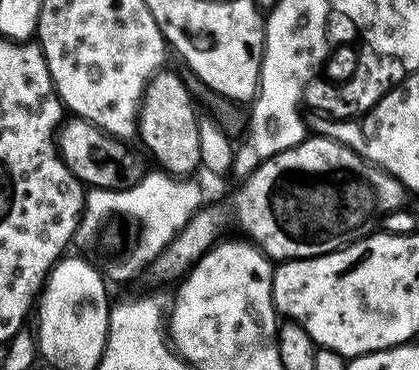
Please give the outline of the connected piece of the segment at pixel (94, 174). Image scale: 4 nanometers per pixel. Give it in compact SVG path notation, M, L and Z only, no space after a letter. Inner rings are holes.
M78 117L67 119L56 137L62 161L72 170L79 181L87 187L122 190L139 182L146 166L124 144L125 141L110 136L86 120Z

